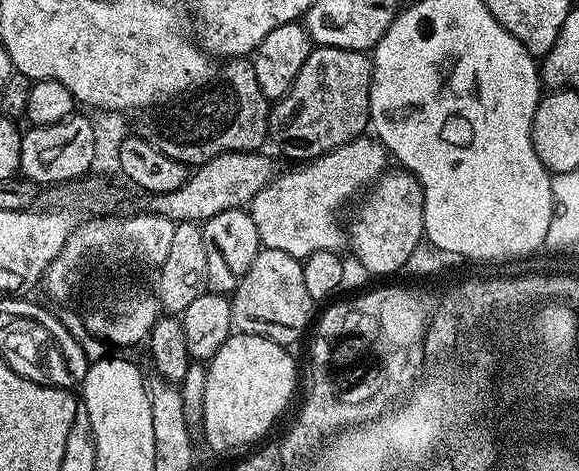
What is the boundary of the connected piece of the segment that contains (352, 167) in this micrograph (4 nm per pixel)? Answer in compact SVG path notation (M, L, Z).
M337 147L322 158L296 166L299 167L296 171L276 174L271 183L251 199L249 210L263 247L281 249L281 253L289 253L302 261L317 251L339 251L342 243L344 246L345 231L339 228L335 214L350 195L364 190L363 171L349 152Z

